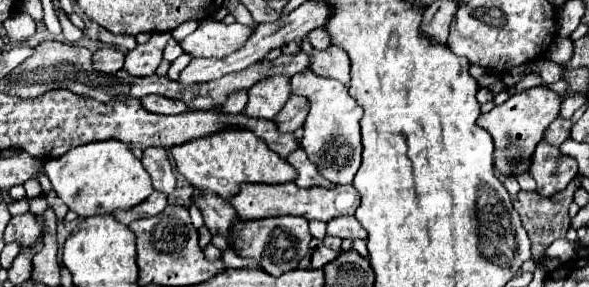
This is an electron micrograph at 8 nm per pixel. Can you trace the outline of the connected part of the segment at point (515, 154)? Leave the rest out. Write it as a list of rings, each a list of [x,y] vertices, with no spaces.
[[[542,84],[542,86],[534,86],[534,88],[512,94],[502,106],[494,106],[488,114],[482,114],[478,118],[478,124],[484,126],[494,138],[494,148],[496,148],[494,168],[496,168],[498,178],[512,176],[512,174],[518,176],[518,174],[528,172],[534,146],[542,140],[542,134],[548,128],[548,124],[558,116],[560,102],[562,98],[558,98],[554,90]]]

